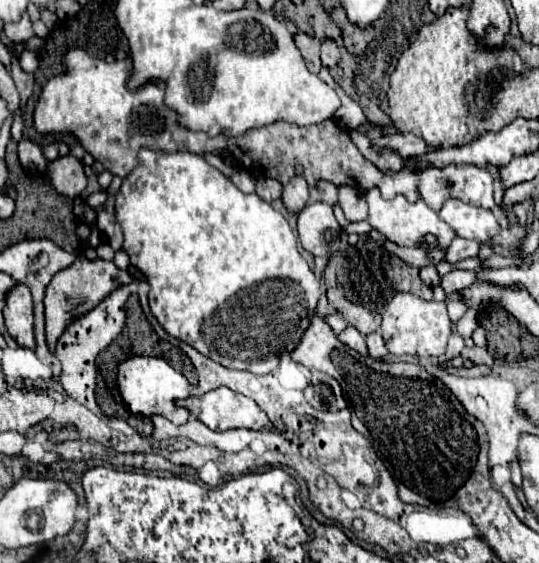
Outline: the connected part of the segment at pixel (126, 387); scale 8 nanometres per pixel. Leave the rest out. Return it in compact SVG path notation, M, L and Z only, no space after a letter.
M154 356L128 358L118 368L118 388L124 402L134 414L142 414L142 416L160 414L174 424L184 424L190 416L186 408L176 406L176 400L190 396L190 382L180 372L176 372L164 358L154 358Z

